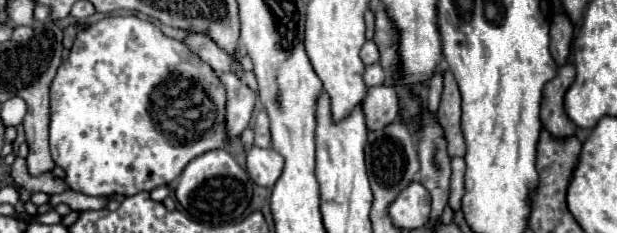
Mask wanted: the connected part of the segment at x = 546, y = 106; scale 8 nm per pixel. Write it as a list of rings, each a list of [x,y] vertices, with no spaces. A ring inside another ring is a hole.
[[[571,61],[557,69],[557,75],[543,87],[543,101],[541,101],[541,123],[547,131],[557,137],[573,135],[573,125],[563,111],[563,95],[567,87],[575,79],[575,67]]]

